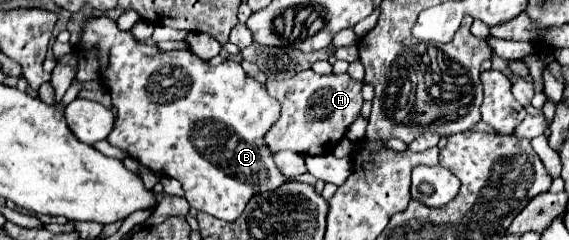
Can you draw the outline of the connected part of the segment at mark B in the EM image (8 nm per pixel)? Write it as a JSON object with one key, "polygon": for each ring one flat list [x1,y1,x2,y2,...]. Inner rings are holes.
{"polygon":[[97,17,97,19,89,19,85,23,85,29,83,29,83,39,79,43,79,49,97,49,99,51,99,63,101,63,101,79,105,83,105,87,109,89,109,95,111,95,111,101,115,105,115,111,117,111,117,121,115,121,115,127,111,131,111,135,107,137,107,141,123,151,127,151,133,159,141,161,145,167,149,167,151,171,159,173,159,175,167,175,167,177,173,177,177,179,181,185,183,185,183,191,185,191,185,199,189,201,189,205,197,211,203,211,203,213,209,213,221,221,235,221,247,207,247,203,251,201,253,195,257,193,265,193,265,191,273,191,277,187,281,187,283,183,291,181,287,179,275,165,273,161,273,153,267,149,265,145,265,133,269,131,269,127,275,125,277,117,281,115,281,105,277,99,269,97,265,85,257,83,255,79,251,79,241,63,237,61,227,61,223,65,217,65,217,67,211,67,207,65,203,59,199,59,195,53,191,51,159,51,155,45,147,45,147,43,137,43,135,37,129,33,129,31,119,31,115,21,107,19,107,17]]}

